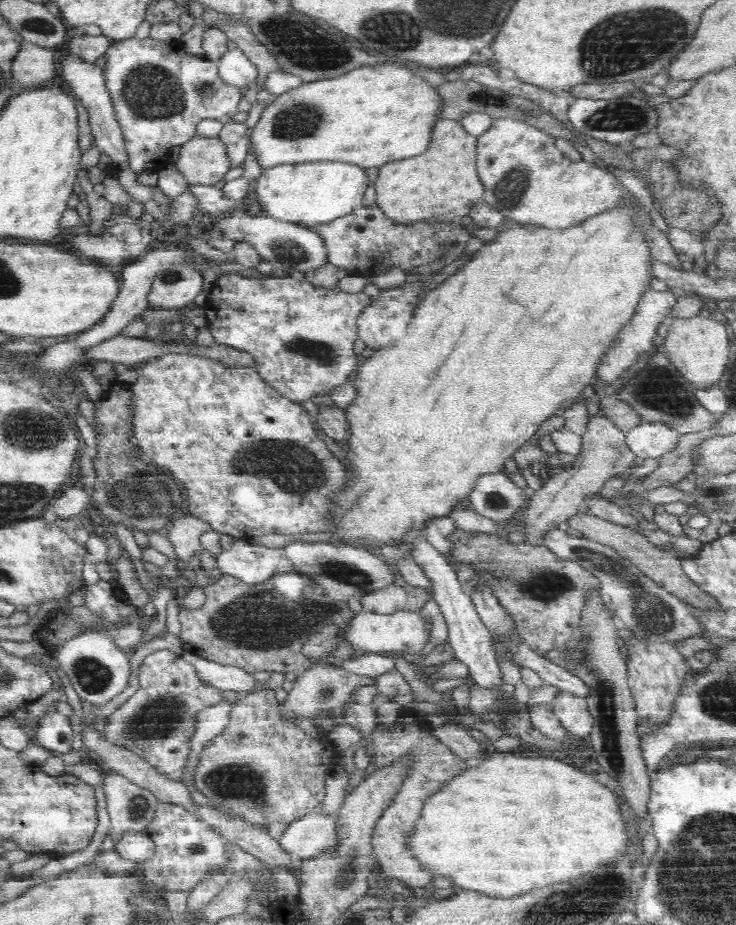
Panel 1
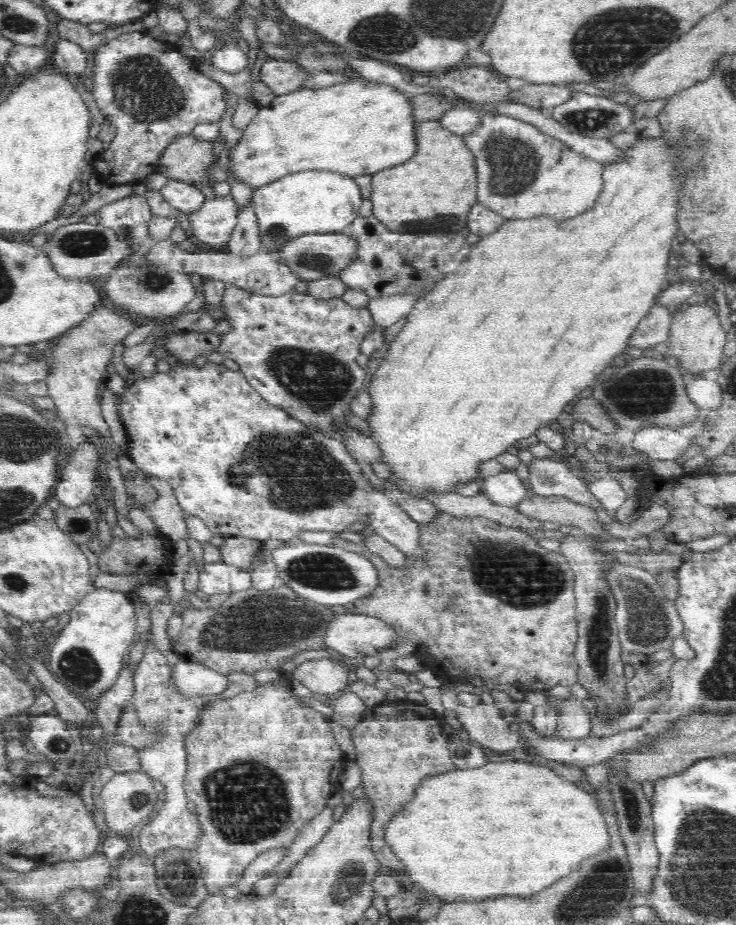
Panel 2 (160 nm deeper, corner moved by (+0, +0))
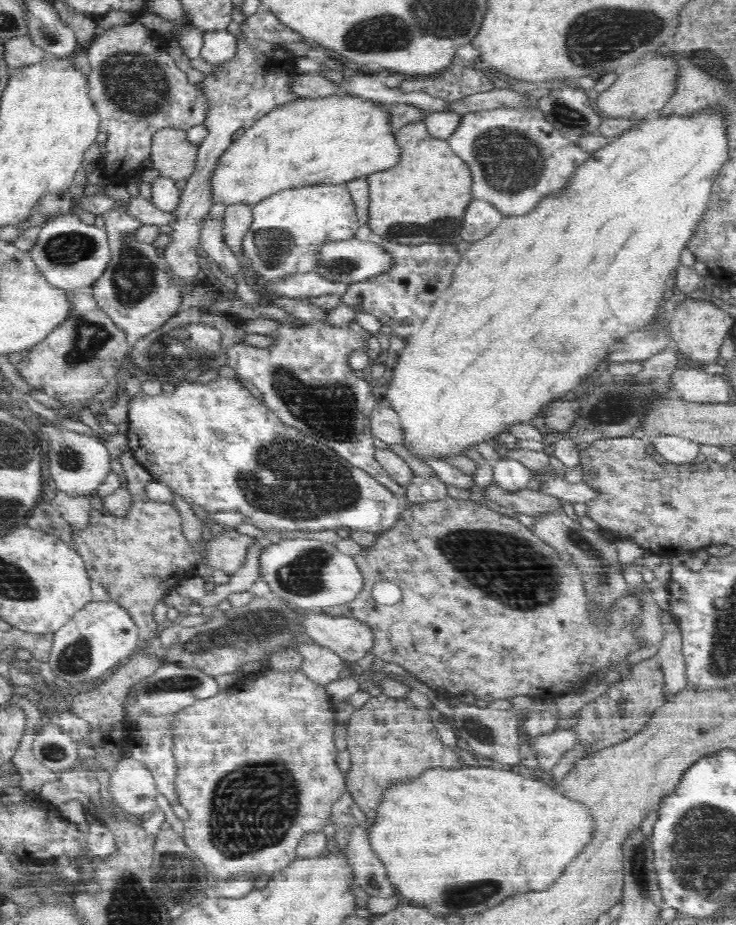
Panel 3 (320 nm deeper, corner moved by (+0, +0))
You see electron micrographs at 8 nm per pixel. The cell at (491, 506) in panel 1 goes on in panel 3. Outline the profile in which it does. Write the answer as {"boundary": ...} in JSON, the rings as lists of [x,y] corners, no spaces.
{"boundary":[[[501,458],[493,461],[493,480],[503,490],[516,492],[528,488],[528,484],[533,479],[530,470],[516,460]]]}

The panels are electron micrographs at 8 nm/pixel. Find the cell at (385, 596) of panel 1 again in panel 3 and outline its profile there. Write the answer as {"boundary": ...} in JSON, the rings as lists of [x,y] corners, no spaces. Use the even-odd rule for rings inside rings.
{"boundary":[[[447,497],[436,502],[424,502],[408,507],[403,517],[390,530],[384,530],[382,534],[377,536],[372,548],[361,551],[353,559],[363,574],[363,589],[354,600],[346,603],[348,606],[332,608],[332,610],[328,610],[328,614],[356,618],[356,620],[368,624],[375,637],[370,648],[371,652],[382,661],[402,666],[439,696],[461,696],[467,693],[476,699],[479,698],[489,703],[499,698],[509,699],[524,695],[544,698],[544,694],[538,693],[540,690],[565,694],[570,692],[572,687],[578,684],[582,678],[590,676],[594,671],[608,667],[613,662],[621,662],[626,659],[626,656],[630,656],[632,652],[642,648],[640,637],[634,633],[633,626],[631,626],[631,623],[634,623],[638,627],[641,622],[643,610],[640,599],[627,593],[624,594],[611,606],[610,624],[598,628],[593,622],[590,622],[590,607],[586,604],[586,594],[584,594],[584,583],[582,583],[580,571],[574,565],[560,558],[558,551],[539,538],[536,533],[530,531],[528,527],[522,525],[516,517],[508,518],[504,514],[494,512],[494,510],[470,500]],[[384,581],[392,581],[401,588],[402,598],[398,604],[386,606],[372,598],[371,592],[374,585]]]}

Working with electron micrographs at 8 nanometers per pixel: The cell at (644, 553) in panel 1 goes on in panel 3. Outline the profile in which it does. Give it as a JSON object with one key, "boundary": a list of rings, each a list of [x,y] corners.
{"boundary":[[[494,480],[484,490],[484,497],[487,500],[498,503],[502,507],[512,508],[515,512],[533,517],[534,519],[545,517],[546,514],[556,512],[556,510],[563,511],[563,502],[560,498],[546,496],[528,488],[509,492],[500,488]]]}

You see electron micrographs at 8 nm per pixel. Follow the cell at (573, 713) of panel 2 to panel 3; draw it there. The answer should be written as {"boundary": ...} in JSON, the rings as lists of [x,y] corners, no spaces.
{"boundary":[[[563,723],[552,732],[533,737],[531,746],[538,759],[538,772],[551,771],[576,744],[577,732],[569,723]]]}

